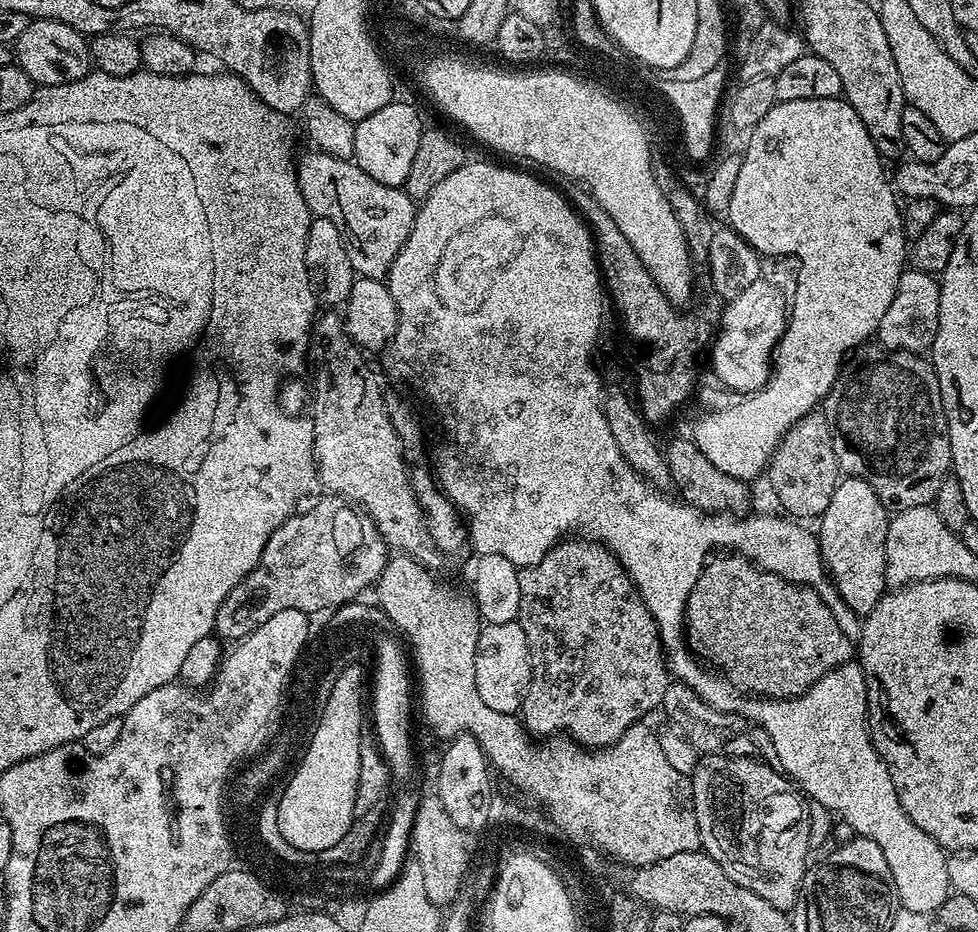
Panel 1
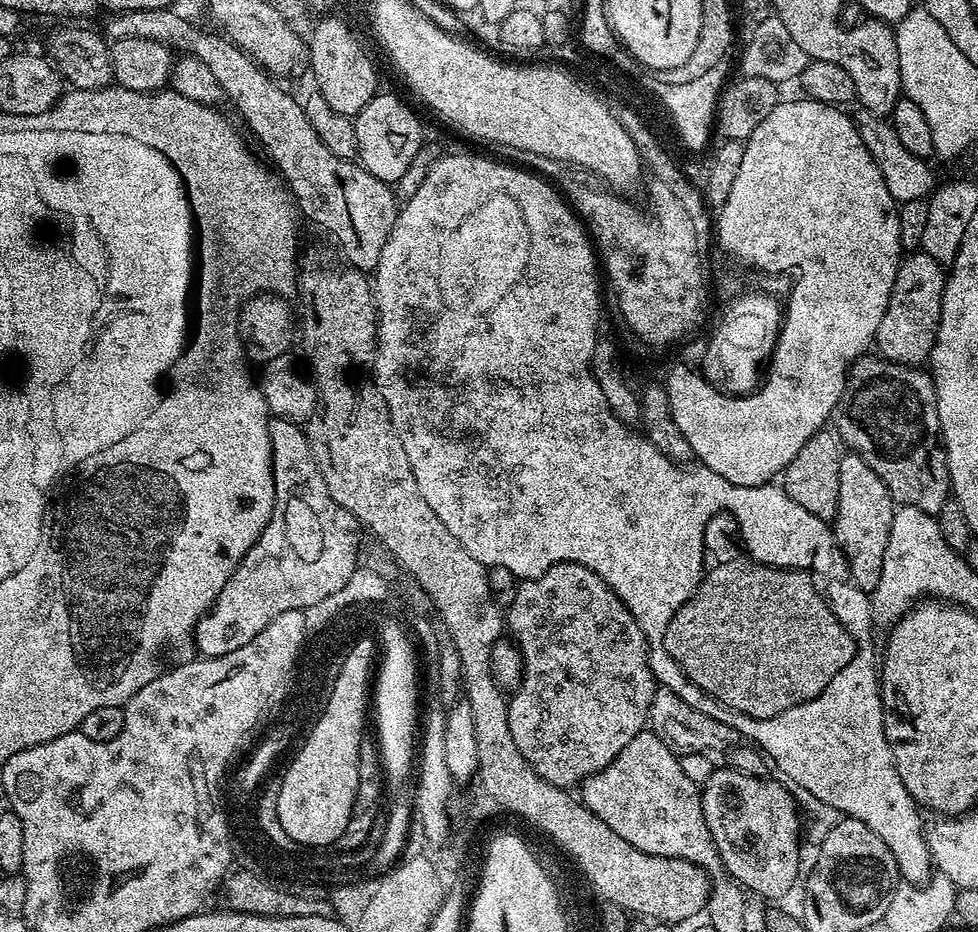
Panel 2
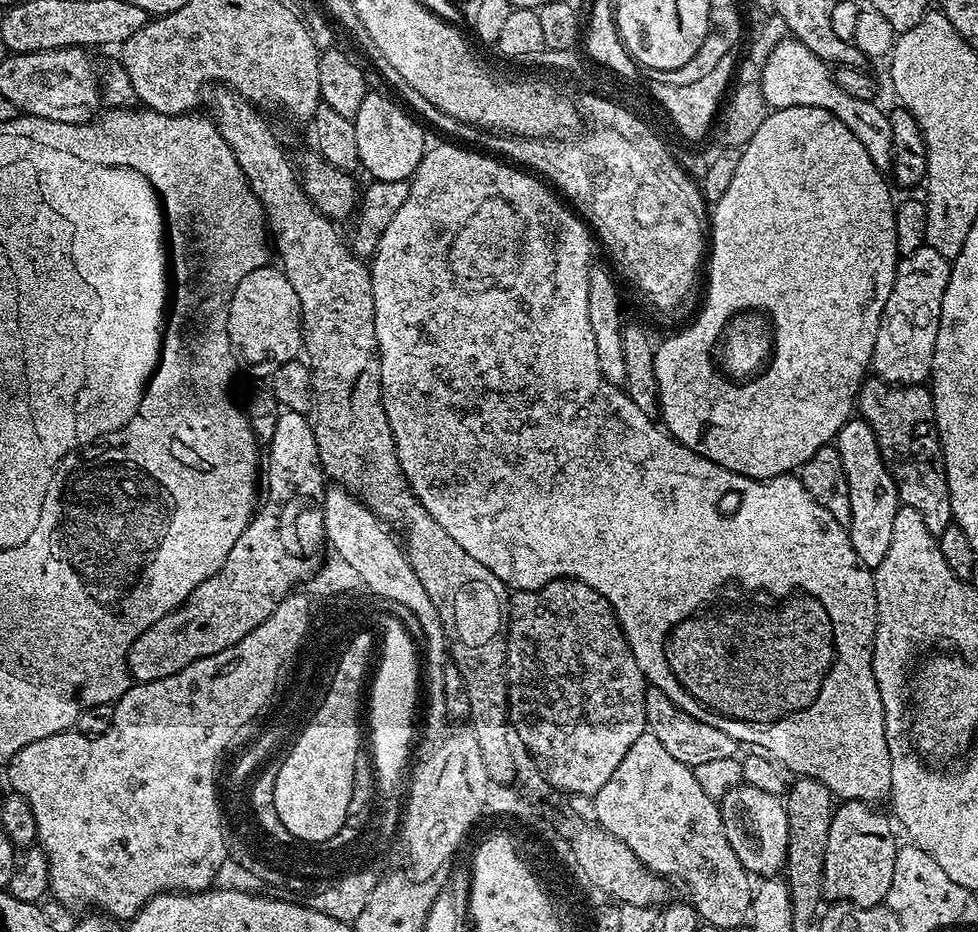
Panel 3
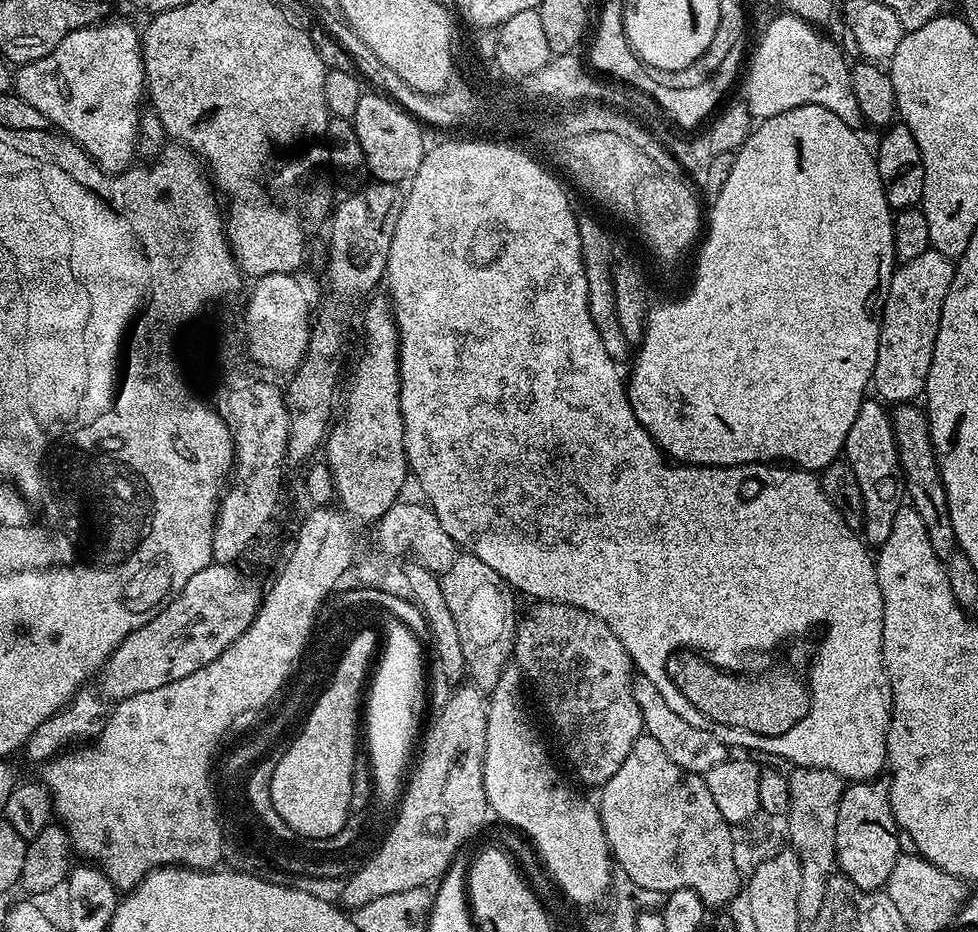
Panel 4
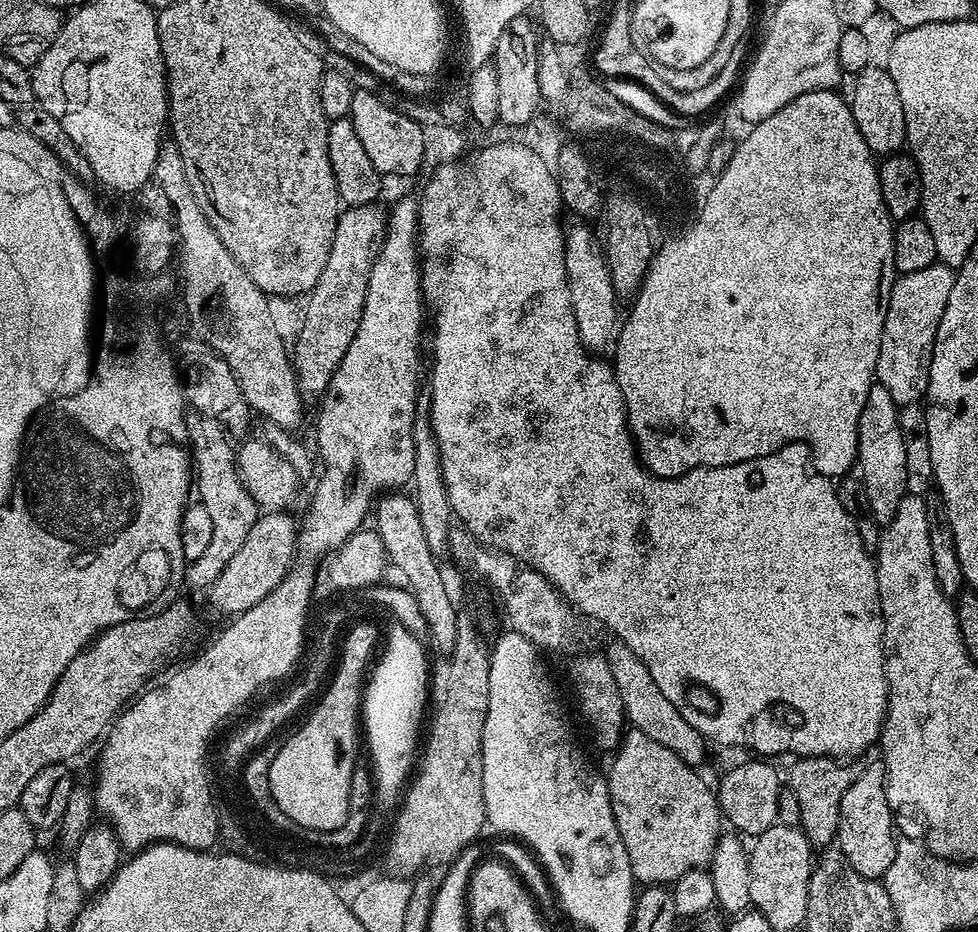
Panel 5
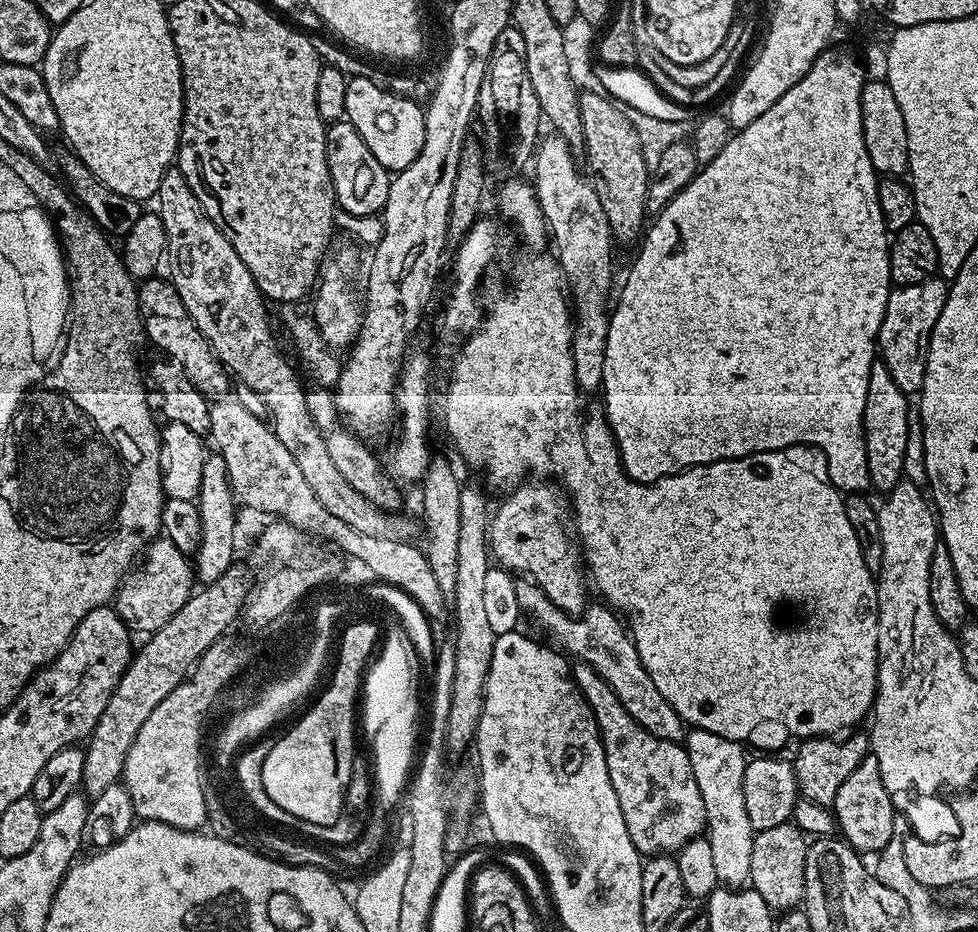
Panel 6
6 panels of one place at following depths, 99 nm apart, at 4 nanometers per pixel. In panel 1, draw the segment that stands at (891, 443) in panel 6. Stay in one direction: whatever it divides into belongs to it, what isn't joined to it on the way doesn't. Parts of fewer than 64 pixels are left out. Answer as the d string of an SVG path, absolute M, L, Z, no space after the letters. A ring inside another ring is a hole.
M845 475L830 498L830 506L826 506L818 520L820 558L842 602L861 618L874 610L888 588L886 530L889 519L889 509L878 498L874 486L857 476Z

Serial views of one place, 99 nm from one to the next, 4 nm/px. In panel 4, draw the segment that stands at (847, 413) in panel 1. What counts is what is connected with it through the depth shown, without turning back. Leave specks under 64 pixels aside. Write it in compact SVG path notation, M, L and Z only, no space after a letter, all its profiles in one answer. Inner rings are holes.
M915 403L897 404L891 409L892 429L896 435L896 449L900 455L900 471L902 473L902 483L906 489L907 499L911 507L922 518L926 526L926 534L930 534L930 546L934 546L934 554L941 558L947 558L957 551L956 535L954 534L954 522L950 522L950 506L946 502L946 490L940 477L940 468L936 464L936 452L932 448L932 435L928 429L928 418L923 407Z

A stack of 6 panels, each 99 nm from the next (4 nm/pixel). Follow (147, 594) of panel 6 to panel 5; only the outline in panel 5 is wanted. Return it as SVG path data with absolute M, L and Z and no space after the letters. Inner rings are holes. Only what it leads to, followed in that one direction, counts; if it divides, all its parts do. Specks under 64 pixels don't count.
M194 446L192 450L192 462L198 480L194 486L198 488L198 500L209 513L212 521L212 537L208 549L203 556L196 561L191 561L185 569L185 583L198 590L209 589L215 580L222 574L230 559L233 558L238 549L244 544L246 536L254 526L260 515L260 507L246 491L240 476L236 472L228 474L228 468L222 461L216 458L208 458L210 452L208 446Z

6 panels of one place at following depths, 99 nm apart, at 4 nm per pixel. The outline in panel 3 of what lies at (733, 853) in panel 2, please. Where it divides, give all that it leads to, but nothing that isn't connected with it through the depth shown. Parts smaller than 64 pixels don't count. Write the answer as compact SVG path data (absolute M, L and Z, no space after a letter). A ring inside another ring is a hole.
M736 784L719 800L726 842L738 854L738 862L756 878L772 878L787 862L787 810L785 801L774 794L765 794L755 786Z

